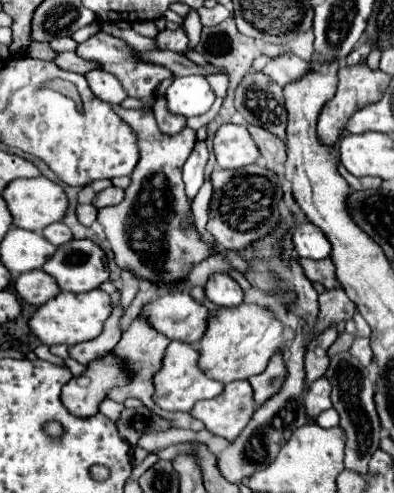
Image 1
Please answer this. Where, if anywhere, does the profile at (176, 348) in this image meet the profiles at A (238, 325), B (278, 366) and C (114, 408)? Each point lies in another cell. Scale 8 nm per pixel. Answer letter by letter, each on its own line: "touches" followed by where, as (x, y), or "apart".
A: touches (203, 371)
B: apart
C: apart

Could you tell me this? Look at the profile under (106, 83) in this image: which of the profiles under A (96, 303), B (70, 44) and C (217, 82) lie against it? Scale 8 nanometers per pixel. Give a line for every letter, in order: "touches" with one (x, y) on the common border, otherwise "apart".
A: apart
B: apart
C: apart

